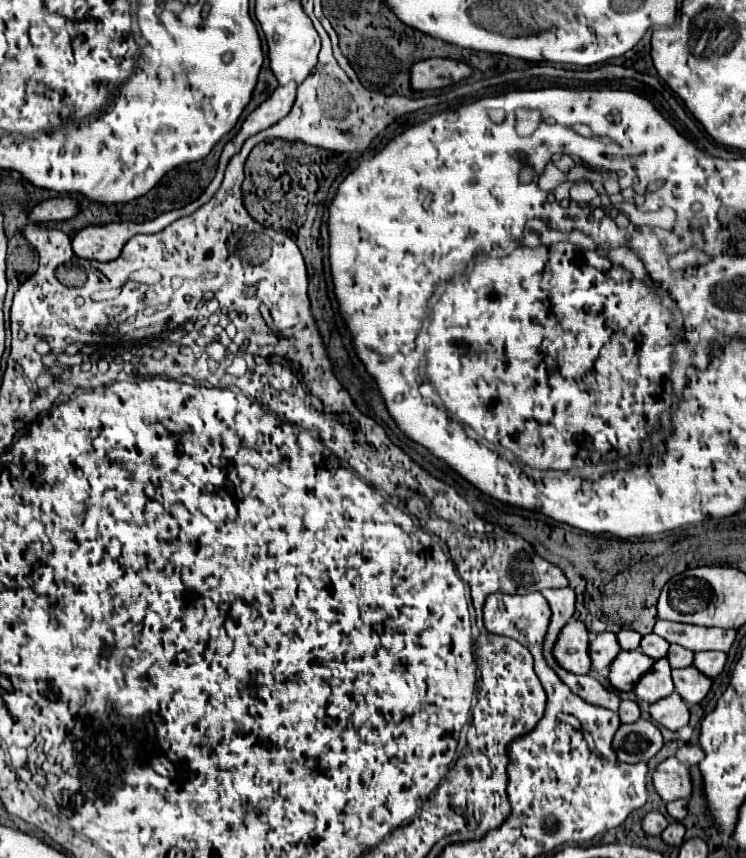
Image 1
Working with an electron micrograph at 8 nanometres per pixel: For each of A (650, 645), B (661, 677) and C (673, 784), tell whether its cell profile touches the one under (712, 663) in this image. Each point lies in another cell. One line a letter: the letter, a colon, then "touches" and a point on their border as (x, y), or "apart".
A: apart
B: apart
C: apart

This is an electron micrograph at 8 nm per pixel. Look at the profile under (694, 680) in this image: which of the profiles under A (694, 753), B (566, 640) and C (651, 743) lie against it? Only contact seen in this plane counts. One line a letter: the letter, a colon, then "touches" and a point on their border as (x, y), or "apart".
A: apart
B: apart
C: apart

